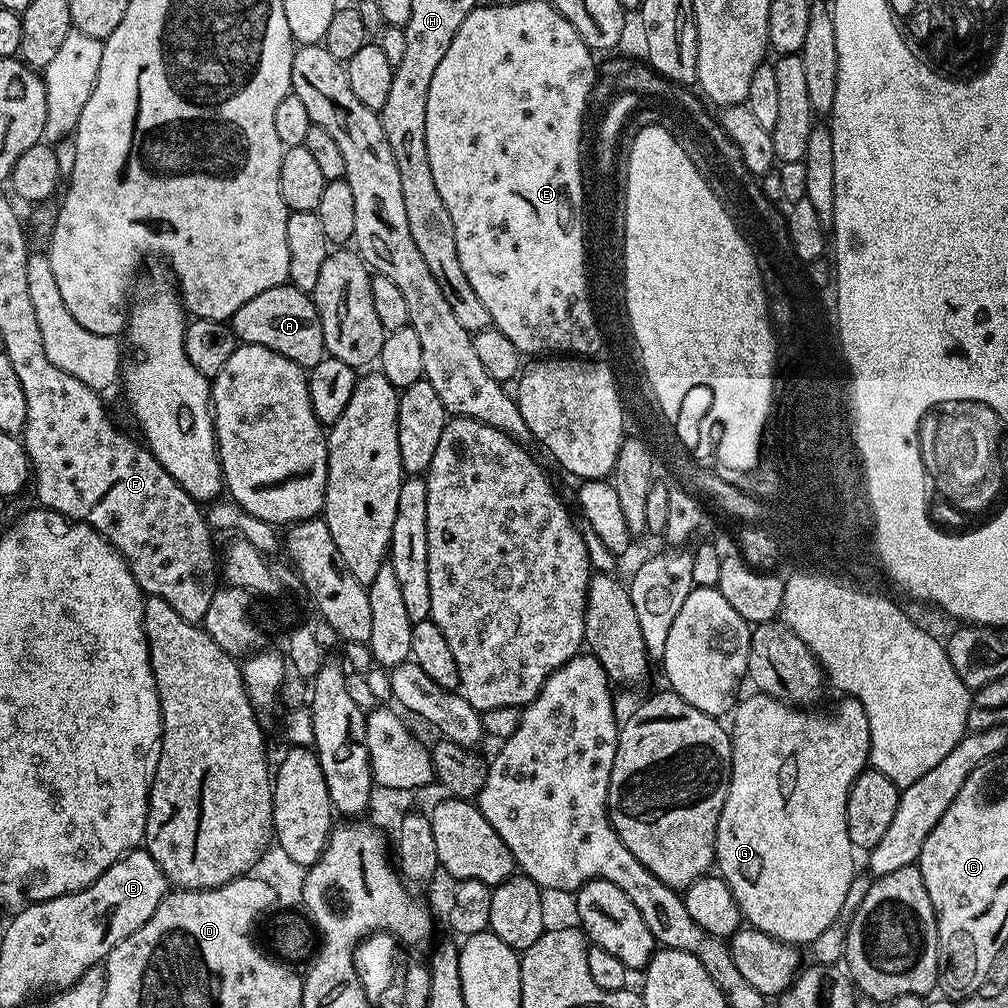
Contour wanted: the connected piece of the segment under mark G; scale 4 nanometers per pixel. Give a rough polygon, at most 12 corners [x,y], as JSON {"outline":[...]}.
{"outline":[[851,698],[731,713],[715,867],[751,927],[810,946],[858,875]]}

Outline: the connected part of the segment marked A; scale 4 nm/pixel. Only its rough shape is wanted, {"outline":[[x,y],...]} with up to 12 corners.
{"outline":[[291,282],[238,306],[240,344],[311,370],[326,355],[309,293]]}

